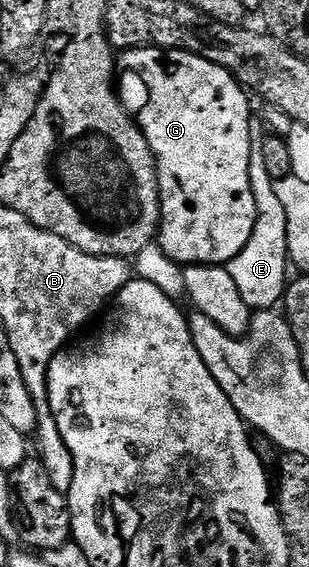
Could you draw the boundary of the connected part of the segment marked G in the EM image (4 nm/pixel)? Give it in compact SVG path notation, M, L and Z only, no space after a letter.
M143 46L141 50L126 50L119 55L118 66L121 71L133 70L140 74L144 81L144 86L148 89L148 99L144 102L144 107L138 113L140 130L146 136L150 148L156 157L156 171L160 173L160 228L158 231L158 243L164 250L166 257L181 267L186 266L224 266L234 260L236 256L247 246L247 242L254 232L256 224L256 208L254 192L251 191L250 180L250 156L251 138L250 122L254 117L254 111L248 107L249 95L245 87L236 80L236 75L230 73L226 68L214 64L197 54L191 54L189 50L162 50L155 46Z

